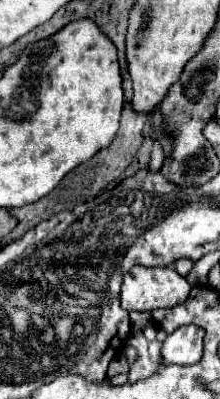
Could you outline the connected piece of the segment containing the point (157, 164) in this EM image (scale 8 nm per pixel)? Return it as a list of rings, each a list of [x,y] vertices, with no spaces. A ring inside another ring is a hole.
[[[153,139],[153,151],[150,156],[150,161],[148,163],[148,170],[151,172],[156,172],[160,170],[161,166],[165,161],[165,156],[160,143]]]

